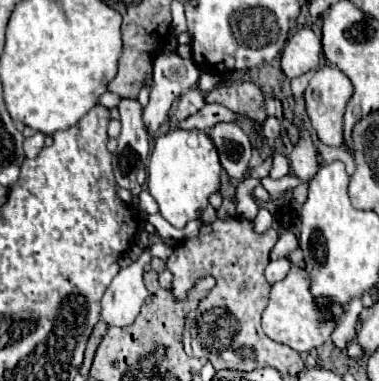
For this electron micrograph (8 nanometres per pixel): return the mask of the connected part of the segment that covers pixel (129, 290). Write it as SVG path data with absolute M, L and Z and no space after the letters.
M163 242L153 244L148 251L143 251L137 263L127 269L121 269L101 299L101 319L107 325L131 325L139 315L139 309L147 297L147 289L143 283L143 267L153 257L167 260L173 248Z

